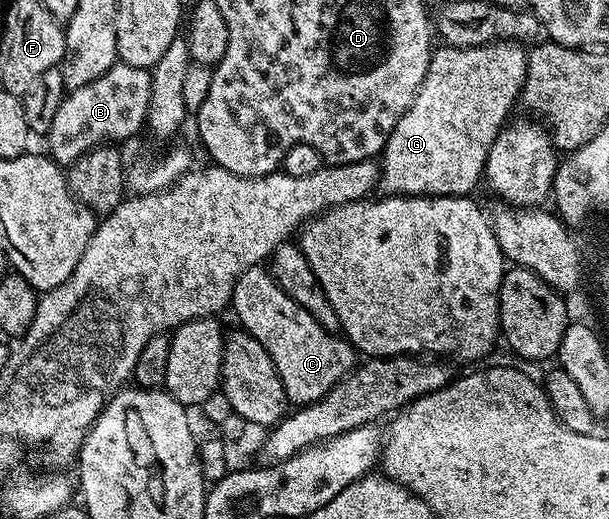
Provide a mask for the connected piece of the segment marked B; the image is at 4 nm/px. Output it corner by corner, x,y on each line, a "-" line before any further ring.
124,64
112,66
99,80
91,80
91,84
83,84
83,88
70,90
58,104
54,120
47,133
49,140
48,153
58,164
72,164
79,156
102,144
121,144
124,138
137,134
145,126
145,117
149,111
151,100
151,73
143,68
131,68

